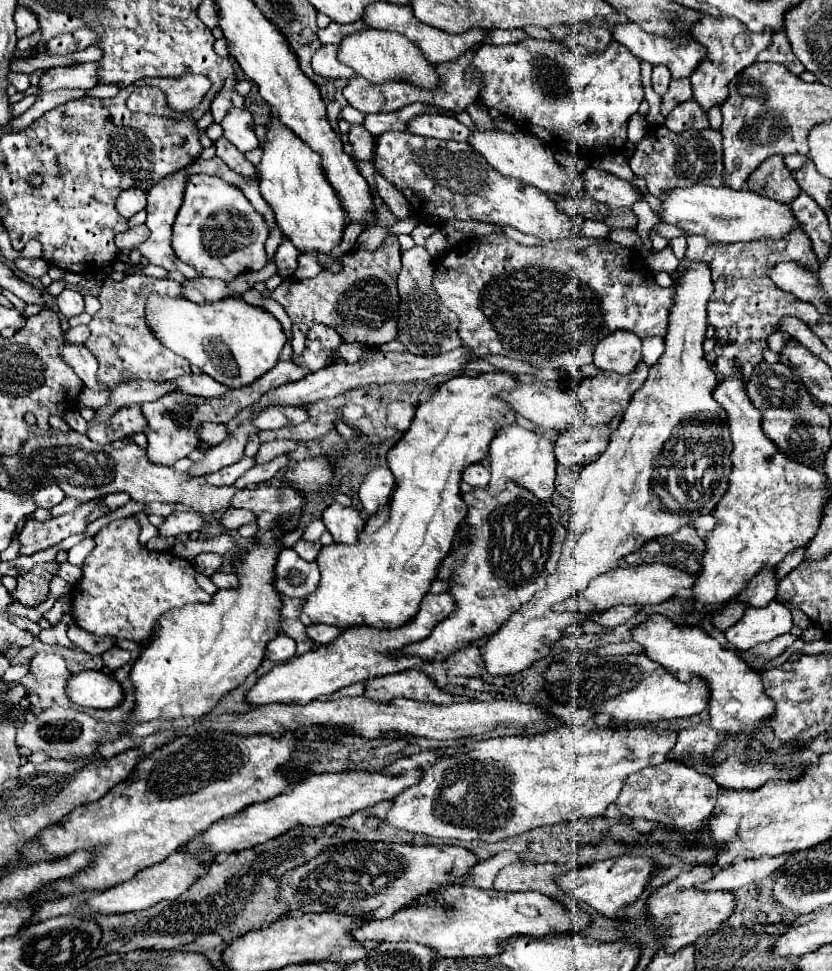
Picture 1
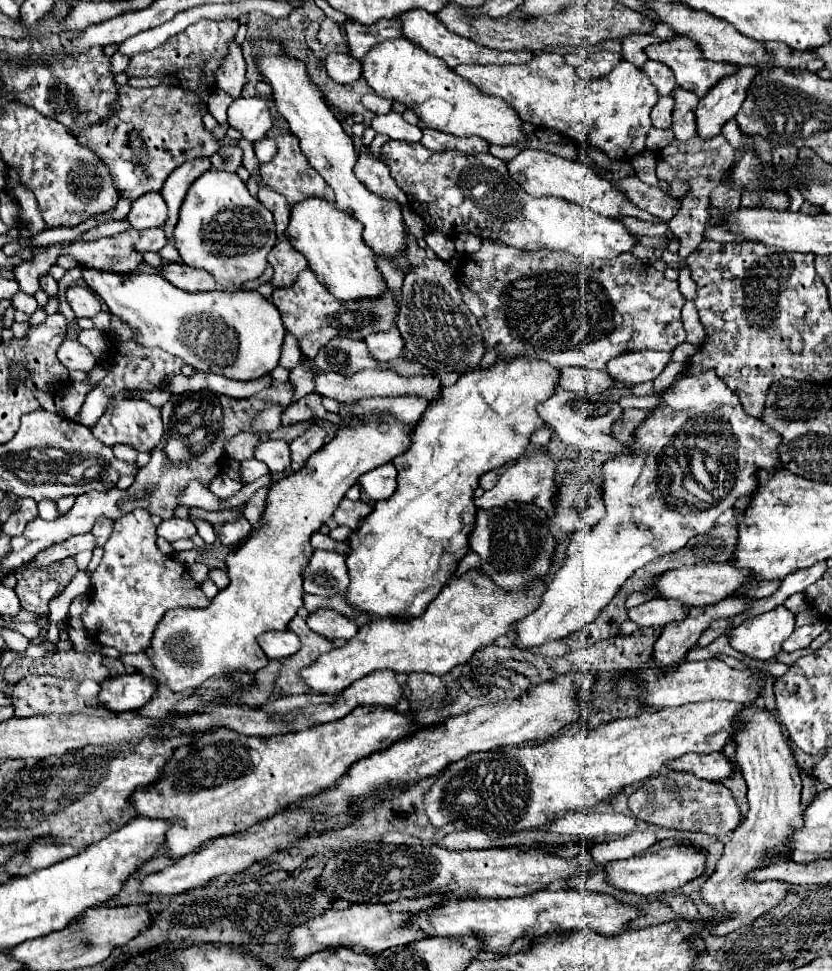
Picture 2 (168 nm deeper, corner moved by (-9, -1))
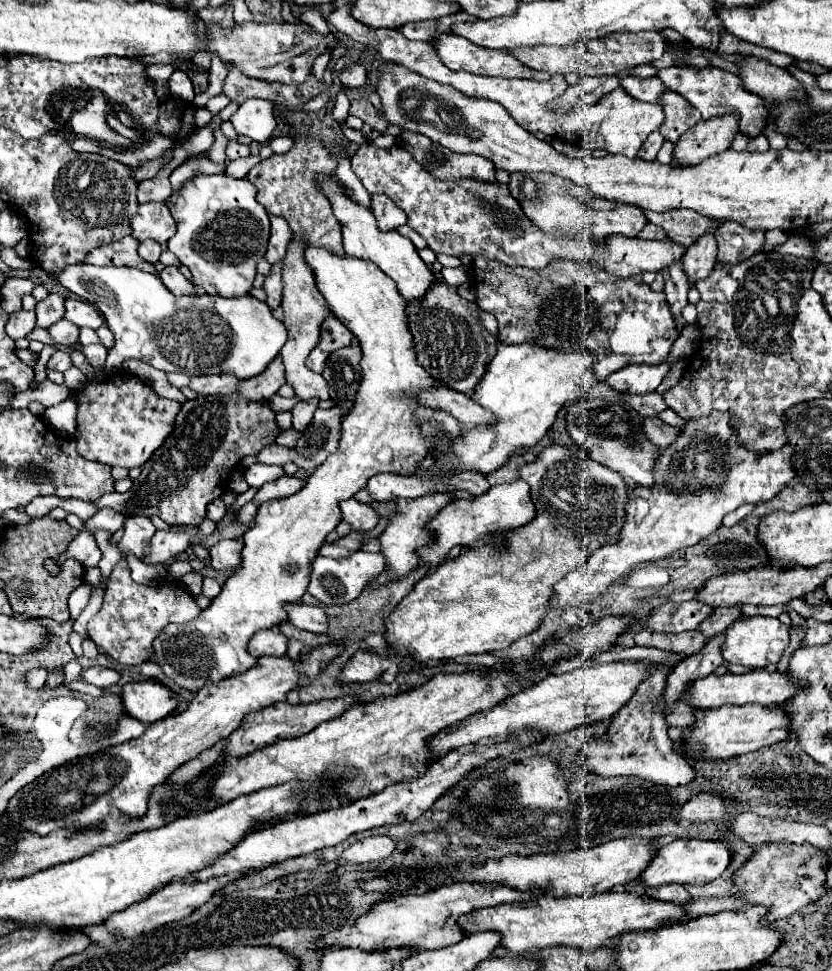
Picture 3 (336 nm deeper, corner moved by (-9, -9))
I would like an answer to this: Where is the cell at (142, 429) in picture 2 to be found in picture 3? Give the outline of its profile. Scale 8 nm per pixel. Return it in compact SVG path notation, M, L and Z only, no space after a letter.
M115 371L109 373L101 383L85 385L77 393L77 431L73 439L77 441L79 455L89 461L99 461L109 467L125 467L125 469L141 467L171 435L177 411L181 411L181 405L177 401L159 397L149 385L143 385L143 381L131 373Z

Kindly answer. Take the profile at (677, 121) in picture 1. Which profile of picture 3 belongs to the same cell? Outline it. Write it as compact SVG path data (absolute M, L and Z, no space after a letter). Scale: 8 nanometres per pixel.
M665 89L659 103L665 113L665 123L661 125L659 133L671 143L677 143L677 139L687 129L691 129L695 123L701 121L701 113L695 107L691 107L691 103L687 99L681 99L681 95L677 95L669 89Z

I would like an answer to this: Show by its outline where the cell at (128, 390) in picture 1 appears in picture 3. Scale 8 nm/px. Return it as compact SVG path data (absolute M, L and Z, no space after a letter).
M207 375L193 377L189 387L201 395L231 395L237 393L239 379L233 375Z

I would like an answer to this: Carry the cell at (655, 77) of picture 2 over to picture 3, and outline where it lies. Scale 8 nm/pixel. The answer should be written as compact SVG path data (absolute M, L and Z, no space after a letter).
M623 75L621 87L625 89L627 95L631 95L637 101L657 101L661 97L661 91L665 91L665 85L657 77L641 79L633 75Z

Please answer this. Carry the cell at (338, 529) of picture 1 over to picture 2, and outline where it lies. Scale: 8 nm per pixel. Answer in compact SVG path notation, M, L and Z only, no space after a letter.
M343 499L341 505L337 507L333 519L337 521L337 525L347 525L351 529L357 527L357 523L361 519L365 519L371 513L371 505L363 503L363 501L351 501L351 499Z

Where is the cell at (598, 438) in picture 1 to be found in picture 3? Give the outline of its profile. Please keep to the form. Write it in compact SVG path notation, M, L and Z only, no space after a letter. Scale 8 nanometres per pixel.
M659 417L643 419L643 431L645 431L645 437L651 439L651 443L659 445L661 449L669 447L679 437L679 429L663 423Z

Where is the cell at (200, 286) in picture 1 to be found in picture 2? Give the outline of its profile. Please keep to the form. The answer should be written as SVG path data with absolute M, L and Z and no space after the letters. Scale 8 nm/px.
M169 263L163 267L163 277L183 289L183 291L189 291L189 293L195 293L195 291L217 291L219 285L217 281L213 279L213 275L205 273L205 271L199 271L199 269L193 269L185 263Z

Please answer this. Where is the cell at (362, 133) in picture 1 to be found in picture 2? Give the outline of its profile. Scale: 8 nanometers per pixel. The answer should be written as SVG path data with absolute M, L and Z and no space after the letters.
M361 147L357 165L355 165L355 175L377 195L381 193L381 197L389 197L395 199L399 205L407 203L405 193L395 185L395 181L389 175L389 167L385 163L381 163L379 157L373 157L367 147Z

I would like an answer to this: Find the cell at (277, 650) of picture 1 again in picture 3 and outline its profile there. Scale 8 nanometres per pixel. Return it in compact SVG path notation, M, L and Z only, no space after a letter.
M263 629L257 631L253 635L253 639L249 639L247 643L247 651L253 657L261 657L261 655L285 655L287 653L287 637L281 635L275 629Z

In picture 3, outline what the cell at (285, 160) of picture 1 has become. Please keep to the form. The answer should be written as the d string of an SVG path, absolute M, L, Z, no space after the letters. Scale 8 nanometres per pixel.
M319 247L307 249L307 263L315 271L317 287L327 299L333 315L359 339L361 347L361 371L363 381L357 391L357 397L353 401L351 413L343 419L343 433L341 433L341 447L337 453L329 455L323 465L317 467L315 473L309 475L307 485L285 499L273 499L265 501L255 517L255 525L243 535L243 565L237 569L223 585L221 593L211 601L207 609L203 609L193 621L185 625L167 625L161 635L155 639L155 663L161 665L163 673L179 687L185 687L189 691L199 691L205 683L217 683L221 679L241 675L243 671L251 669L255 665L255 657L247 653L247 643L253 637L253 633L261 629L271 629L287 619L283 605L301 601L301 595L307 591L309 575L311 575L311 563L319 555L321 545L325 543L327 535L341 523L341 509L339 503L353 497L359 489L367 487L367 481L377 473L395 473L397 475L413 475L421 461L433 453L447 453L451 451L451 443L461 437L463 429L459 421L441 409L423 407L417 399L421 391L427 391L435 387L435 381L427 371L417 365L415 349L413 349L413 337L407 327L407 315L405 305L407 301L397 291L395 283L377 267L371 263L365 263L363 259L347 259L329 255L327 251Z

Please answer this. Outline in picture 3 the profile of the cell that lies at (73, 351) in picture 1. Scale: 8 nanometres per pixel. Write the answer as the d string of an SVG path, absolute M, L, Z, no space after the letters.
M61 351L53 353L51 359L49 359L49 363L47 363L47 369L59 371L59 373L65 373L69 367L71 367L71 357L67 353L61 353Z

